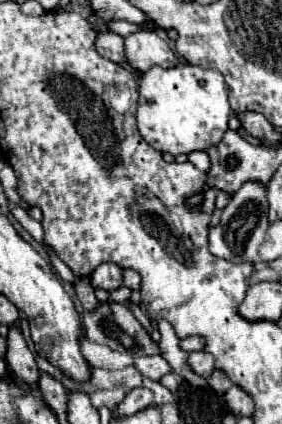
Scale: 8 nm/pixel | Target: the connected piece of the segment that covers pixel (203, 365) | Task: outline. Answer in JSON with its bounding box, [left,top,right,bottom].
[187,351,215,377]

